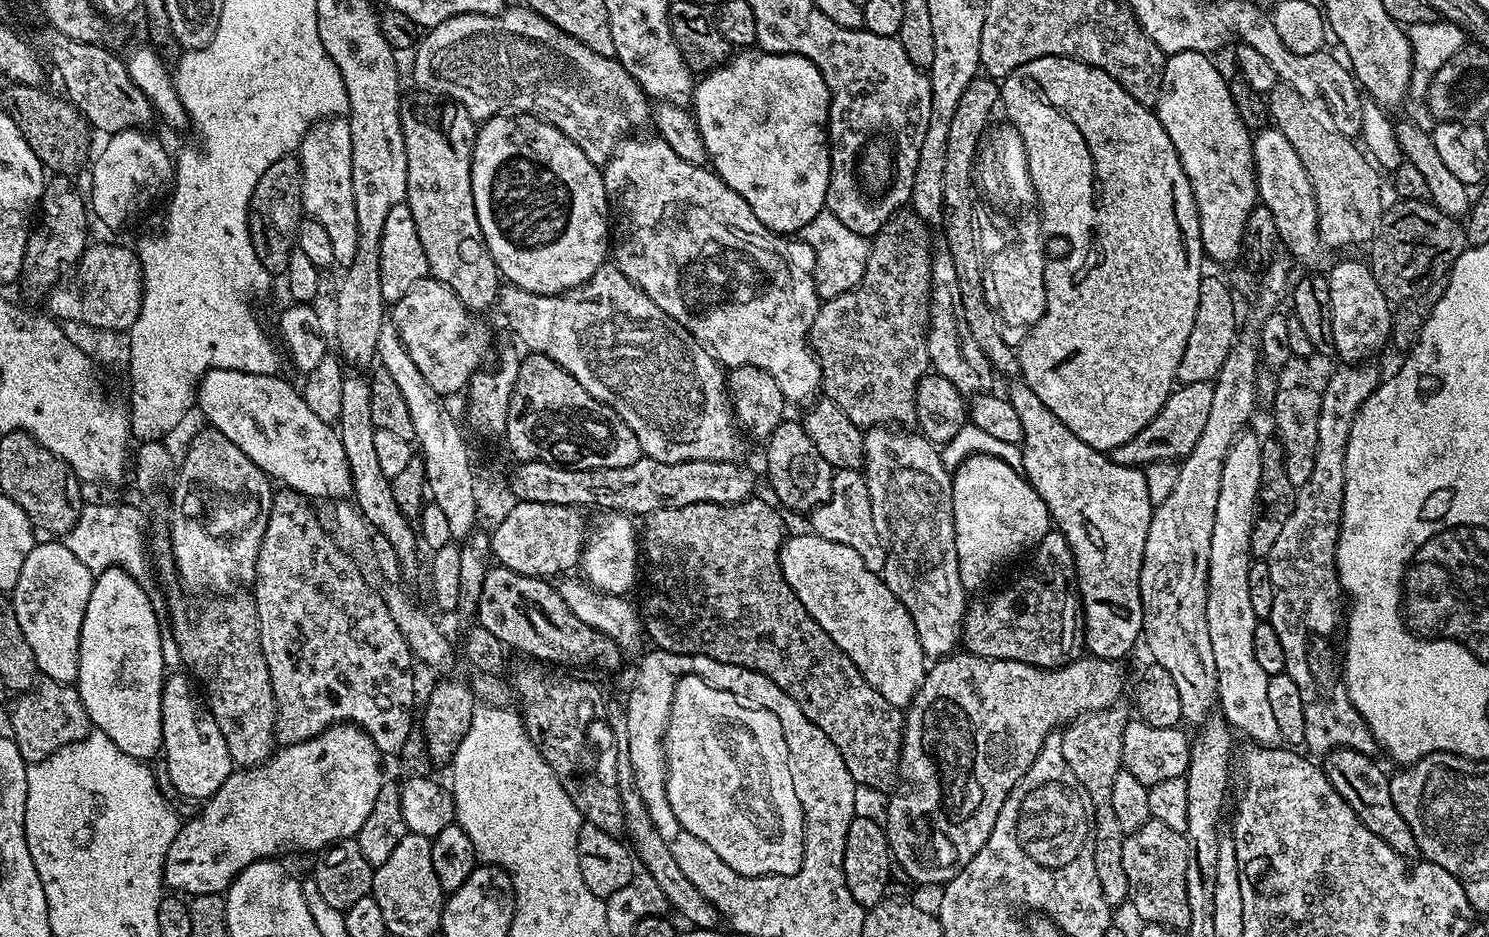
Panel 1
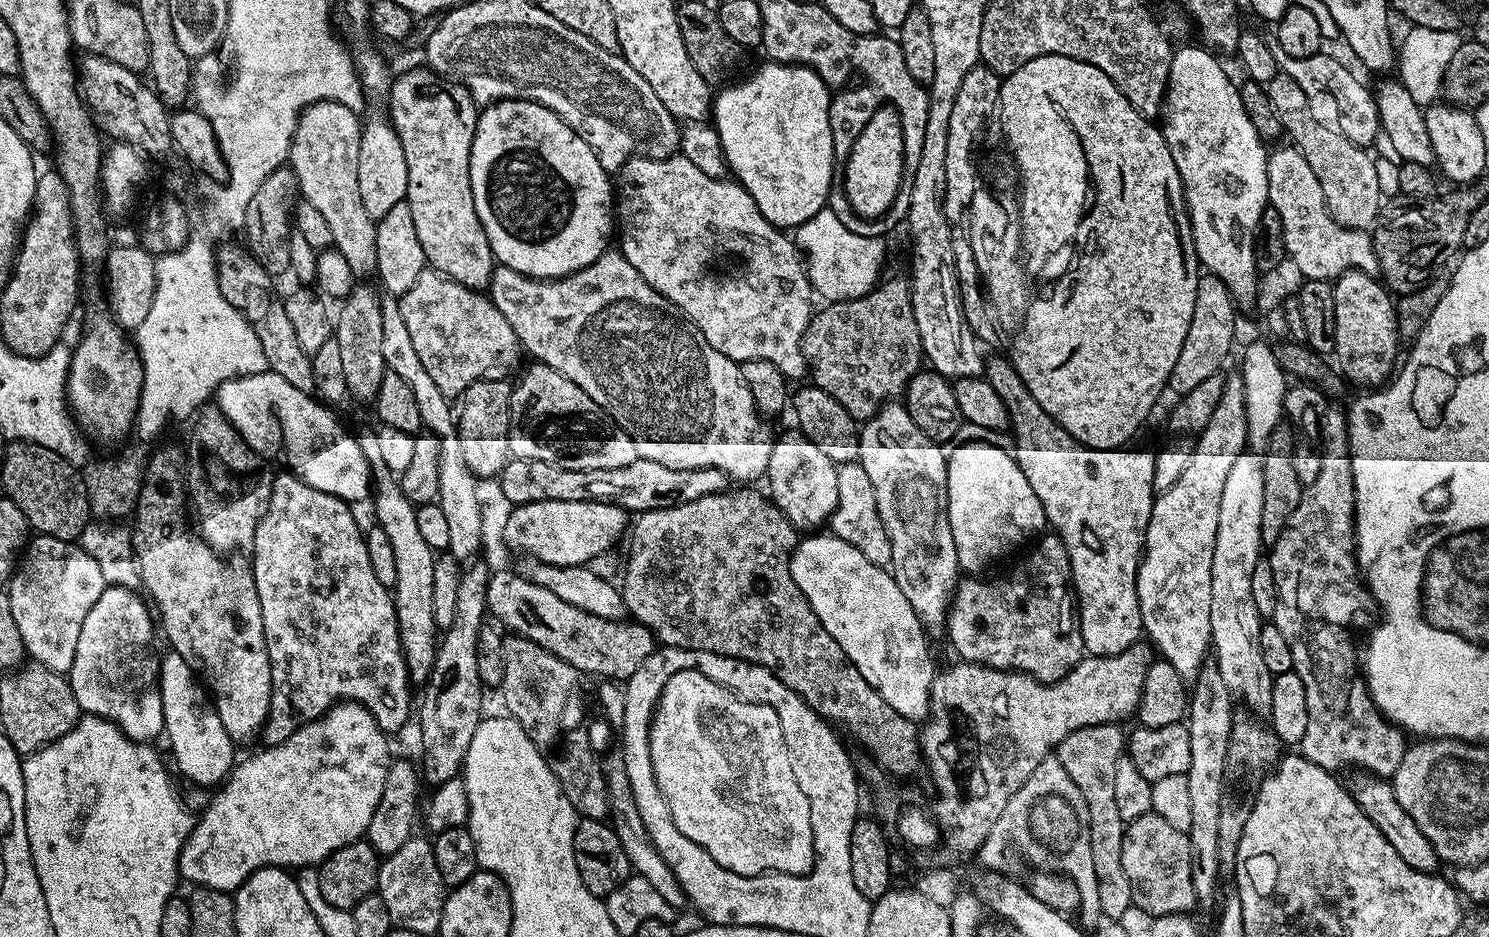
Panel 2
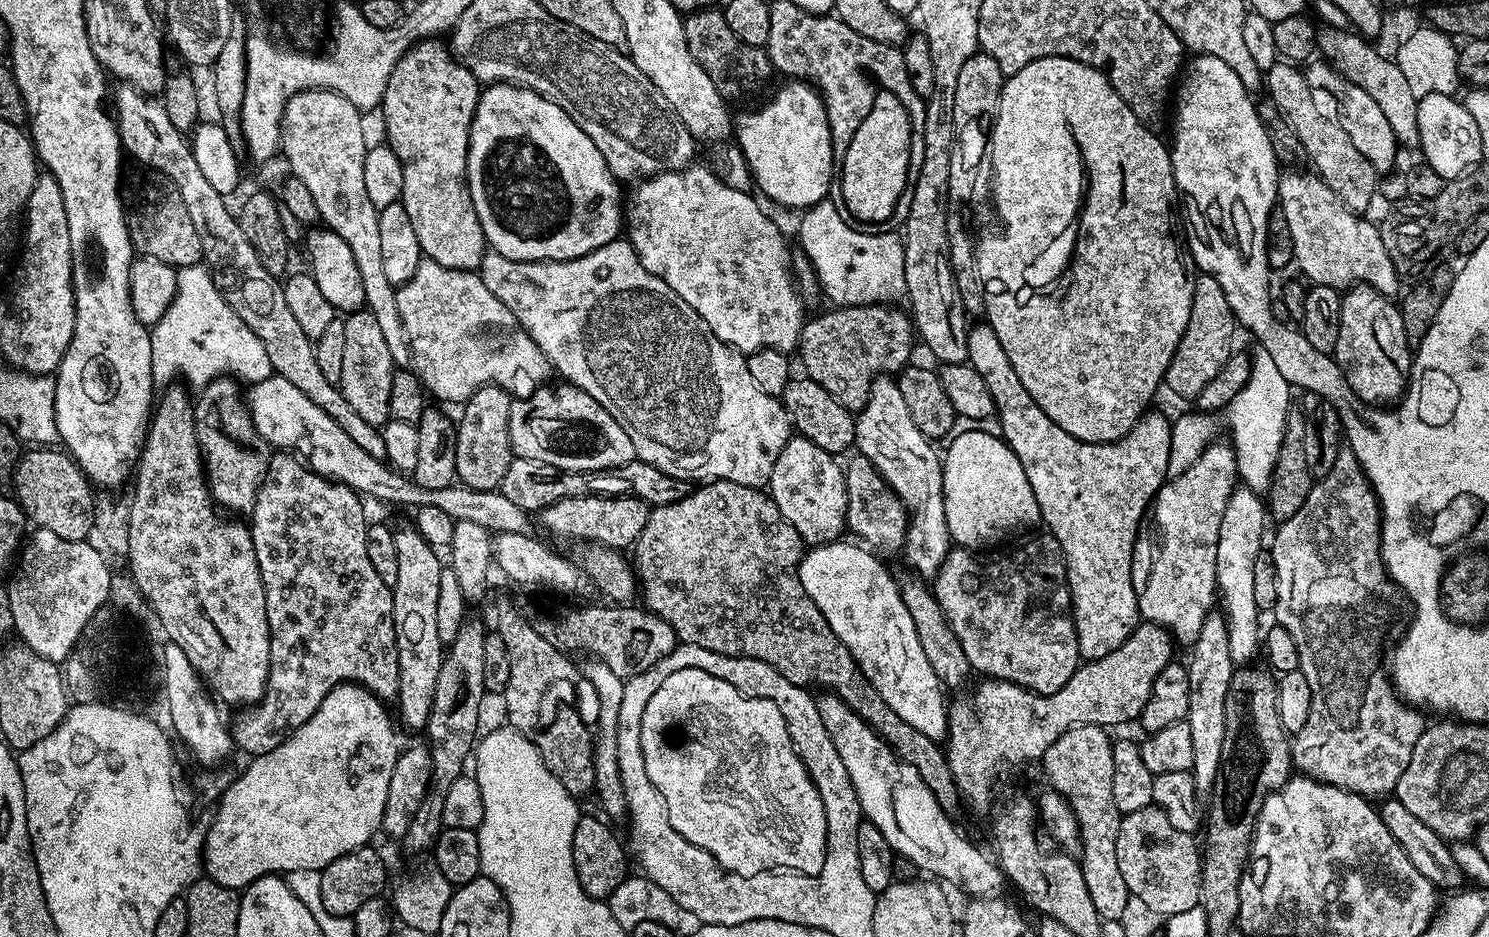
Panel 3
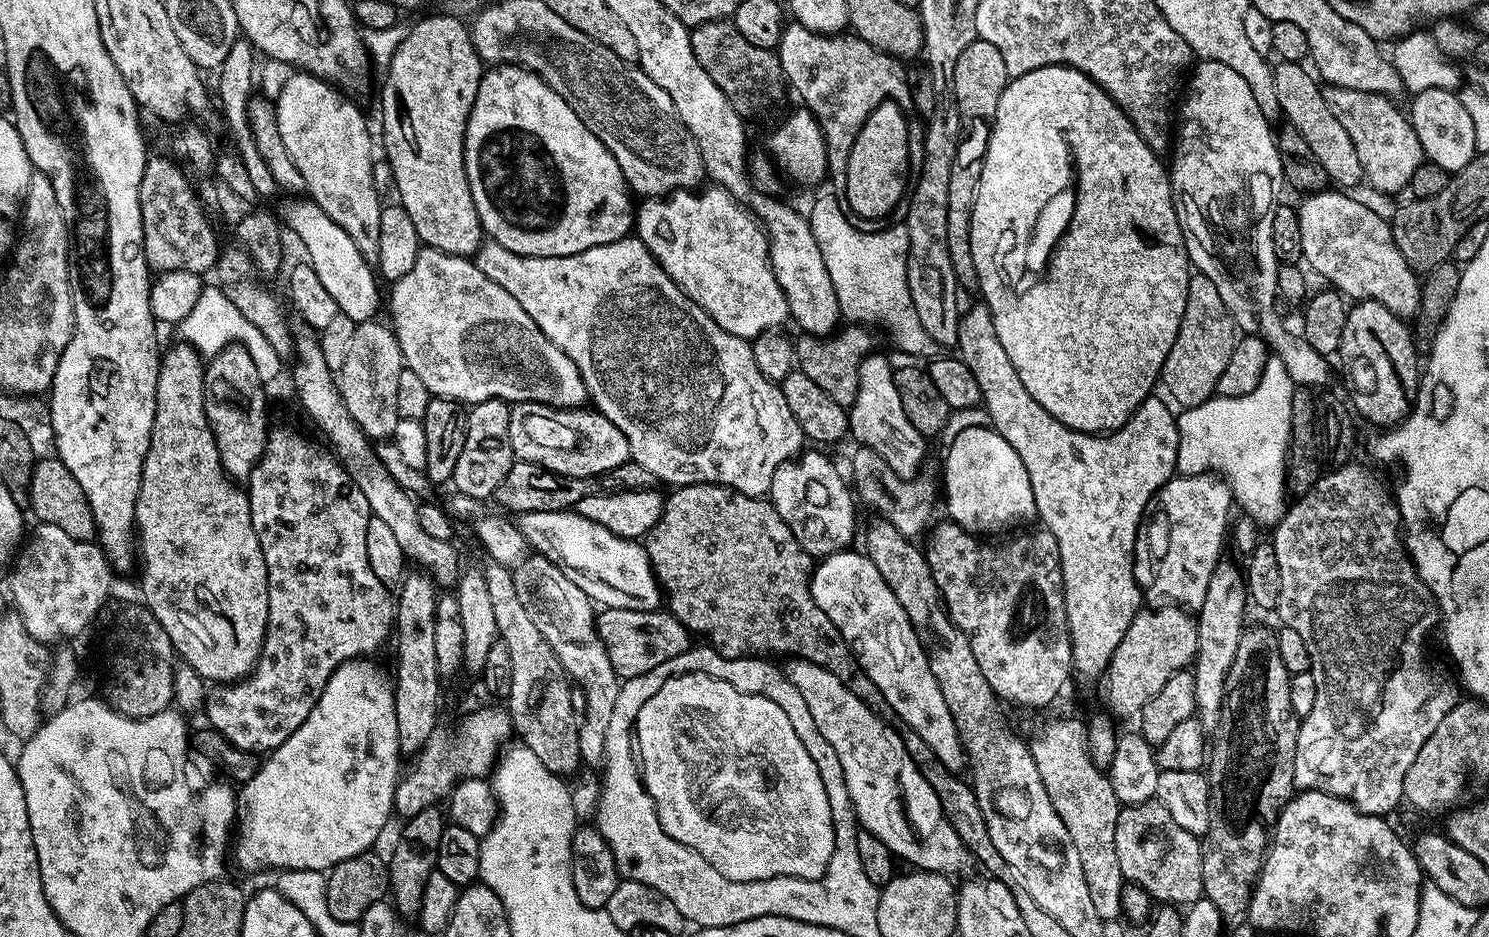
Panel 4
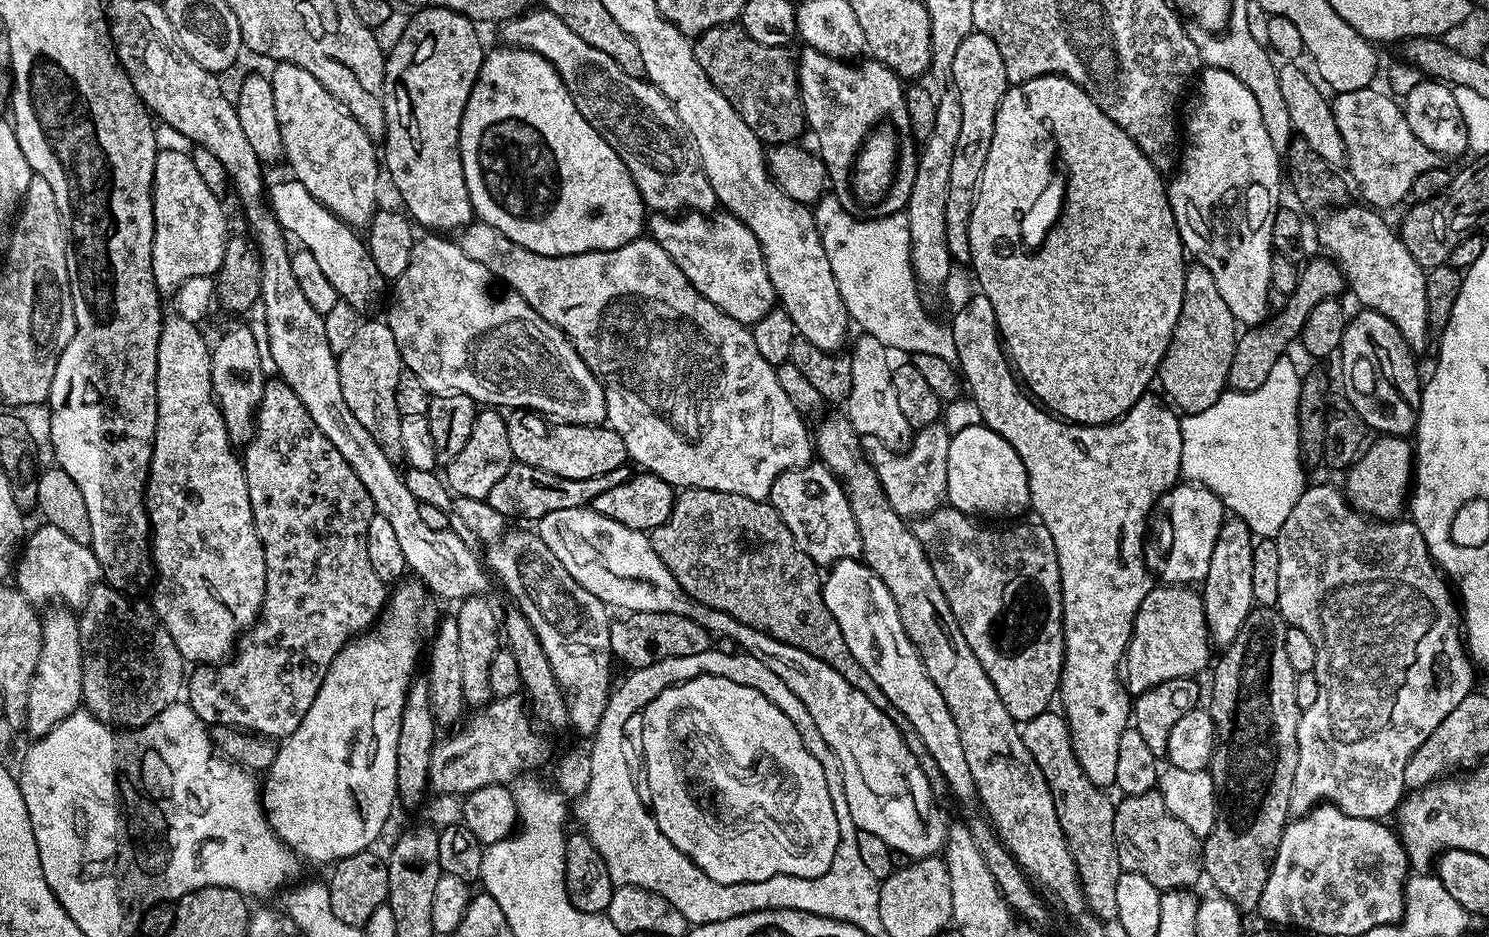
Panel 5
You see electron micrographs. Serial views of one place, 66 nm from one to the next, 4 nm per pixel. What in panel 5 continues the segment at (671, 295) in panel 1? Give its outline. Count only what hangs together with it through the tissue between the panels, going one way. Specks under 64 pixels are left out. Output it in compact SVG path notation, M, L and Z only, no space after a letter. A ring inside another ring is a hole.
M687 211L683 214L652 214L647 217L646 228L650 233L651 239L658 242L658 246L662 246L662 250L666 250L666 254L670 254L672 261L678 266L678 270L682 270L682 274L686 274L686 278L694 286L694 290L698 290L698 294L702 294L702 298L706 298L710 302L714 302L714 306L718 306L718 310L722 310L745 326L751 326L758 322L758 318L762 318L771 308L777 307L778 297L774 286L770 282L770 274L766 274L766 262L762 254L762 246L758 246L758 238L754 238L754 234L750 234L750 230L736 216L727 214L708 215L702 212Z

